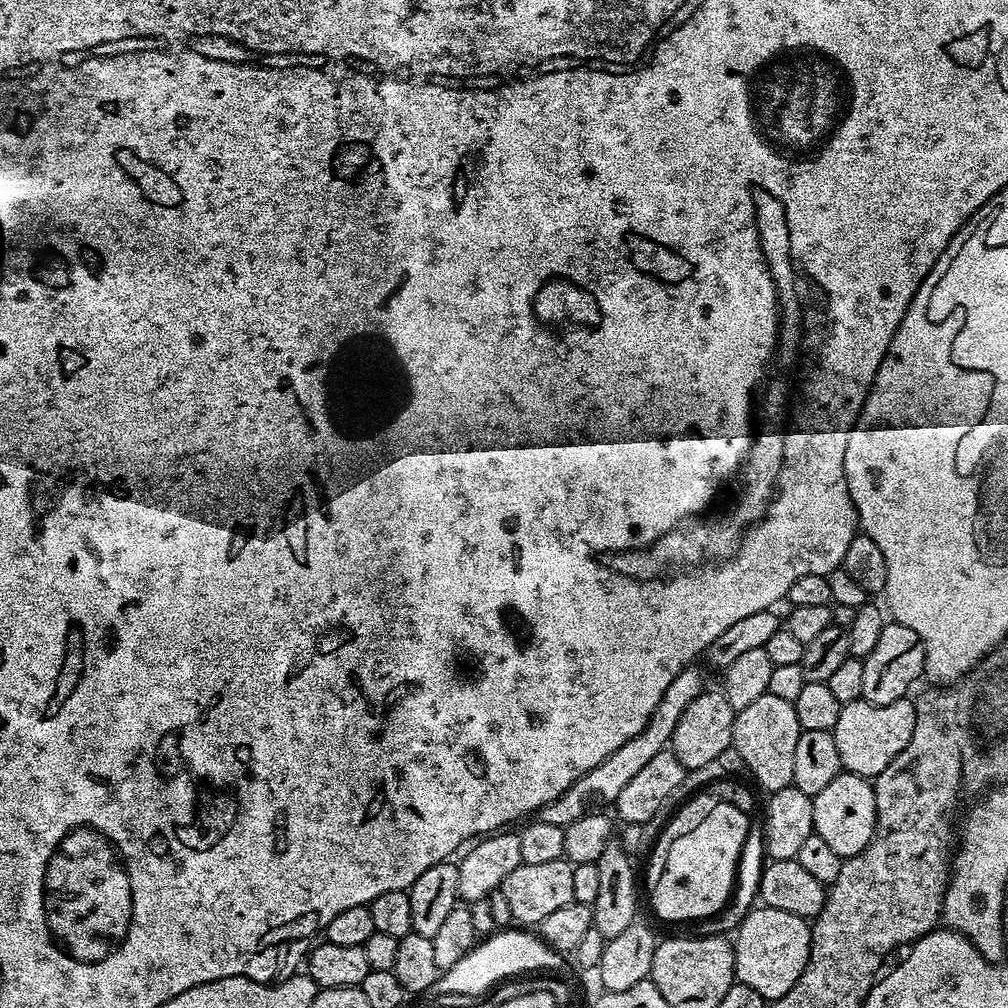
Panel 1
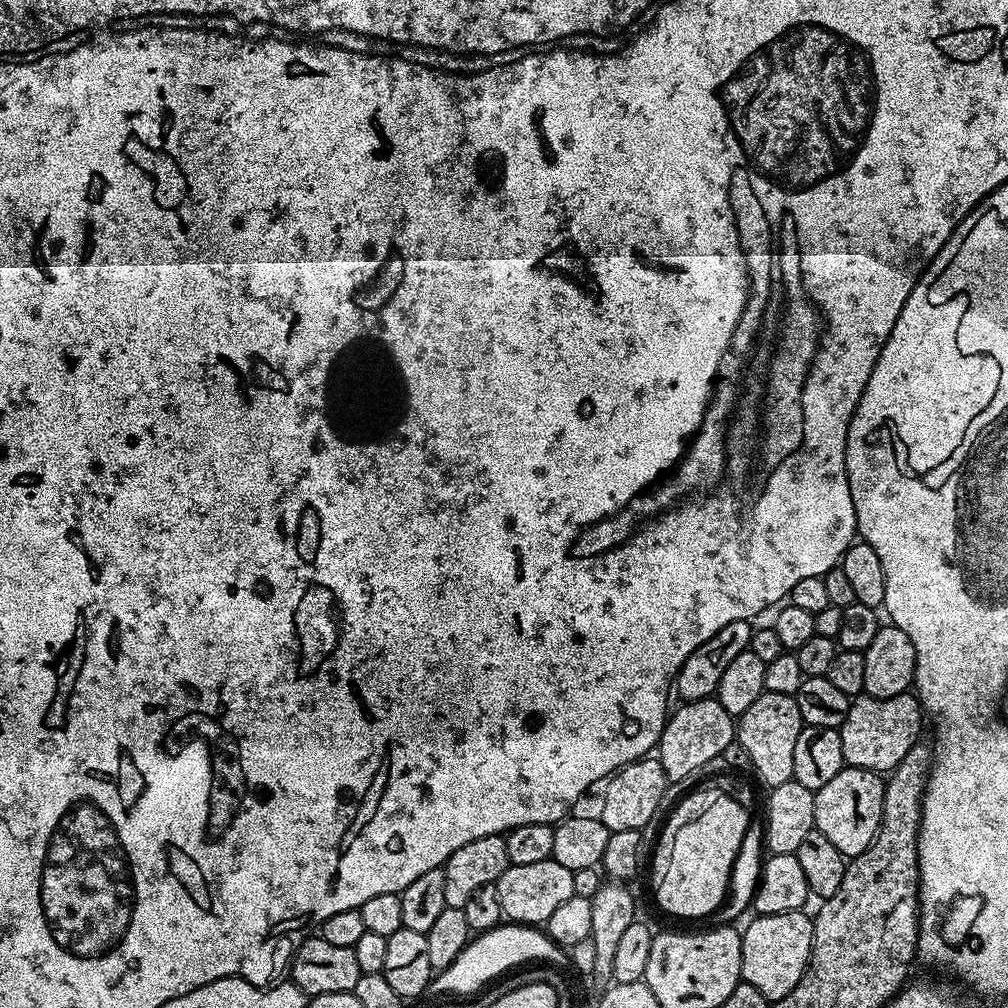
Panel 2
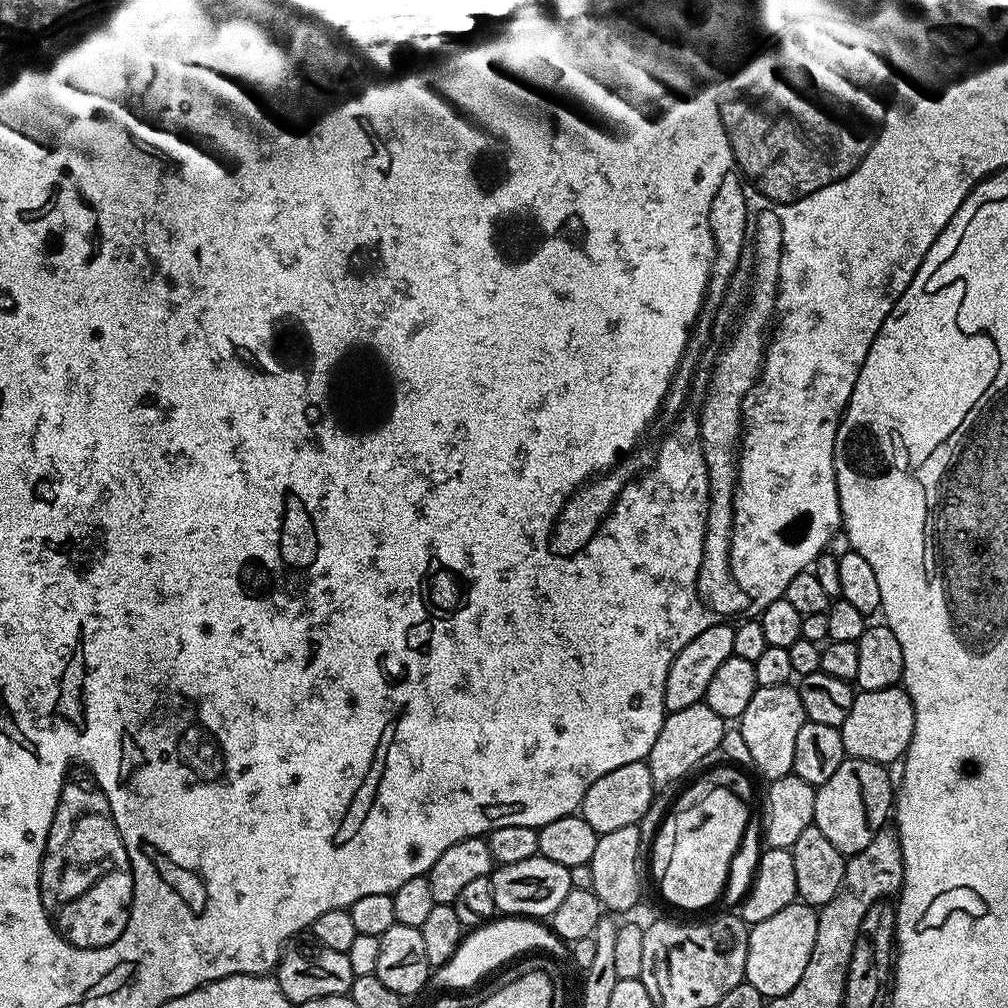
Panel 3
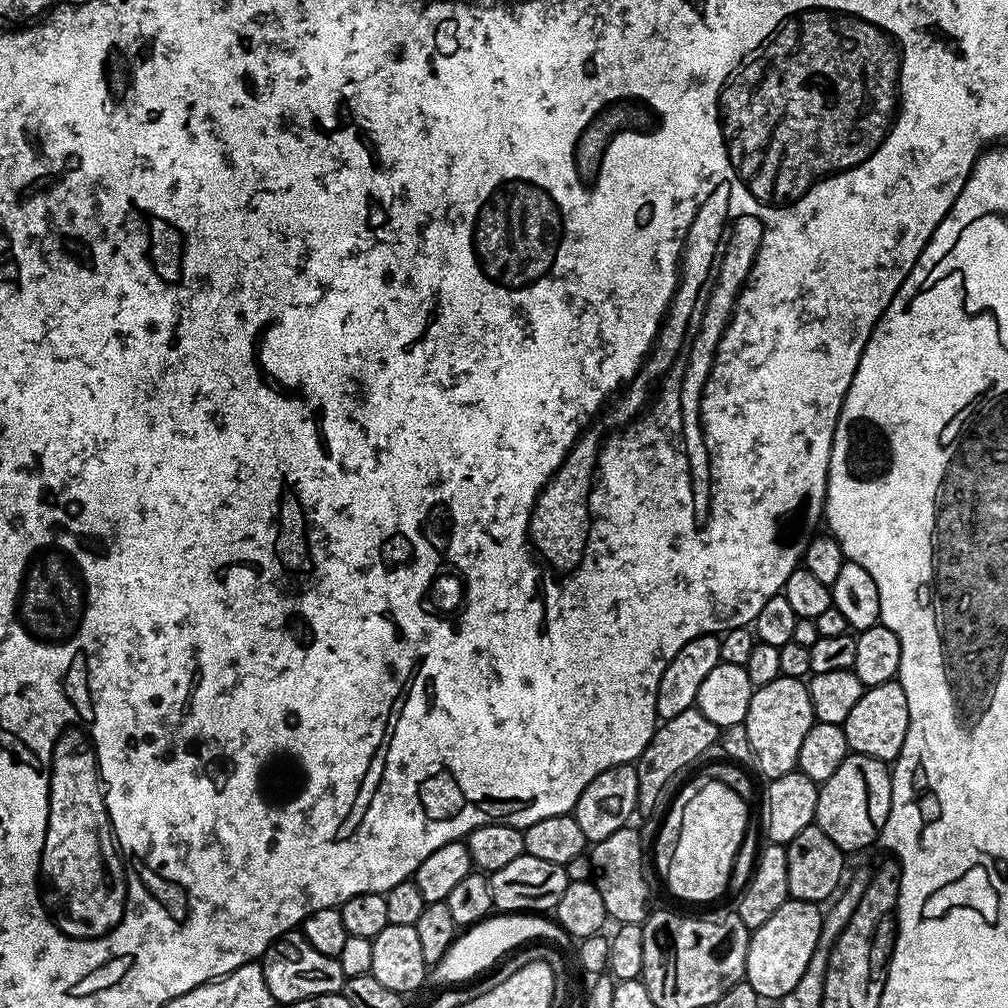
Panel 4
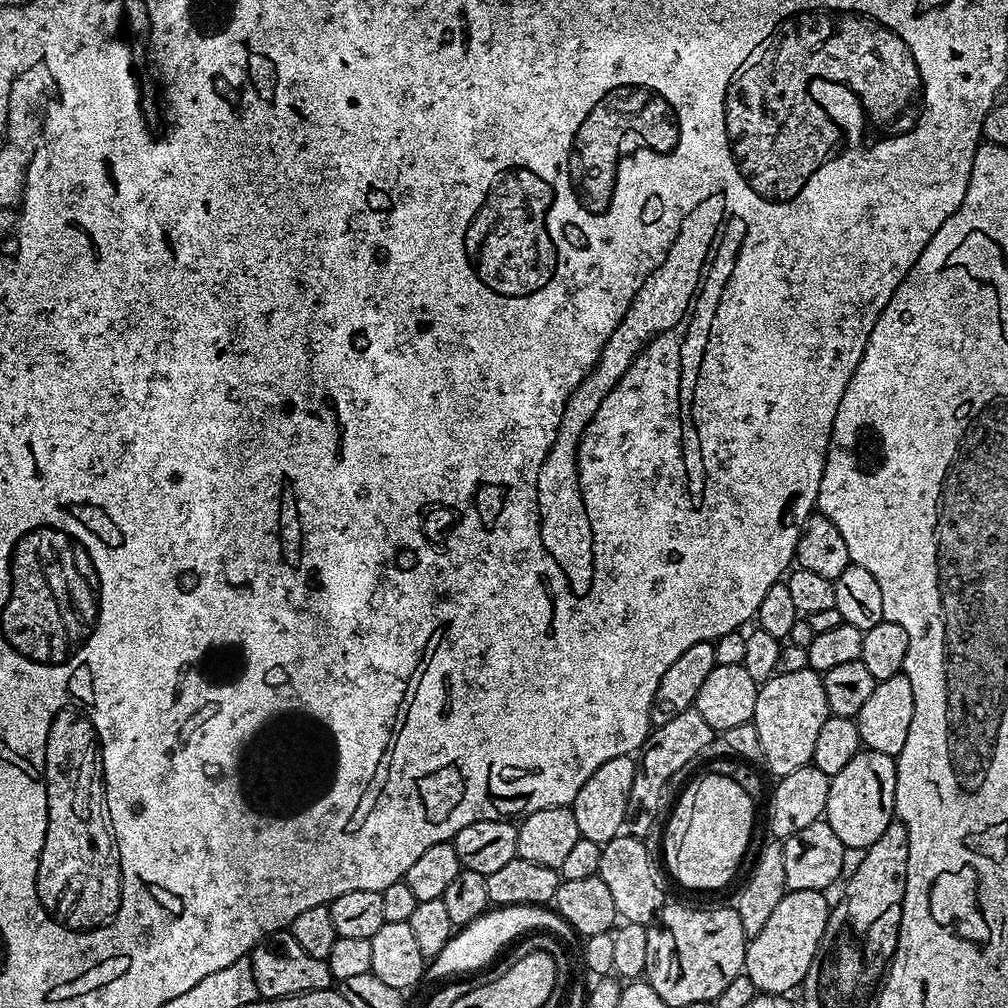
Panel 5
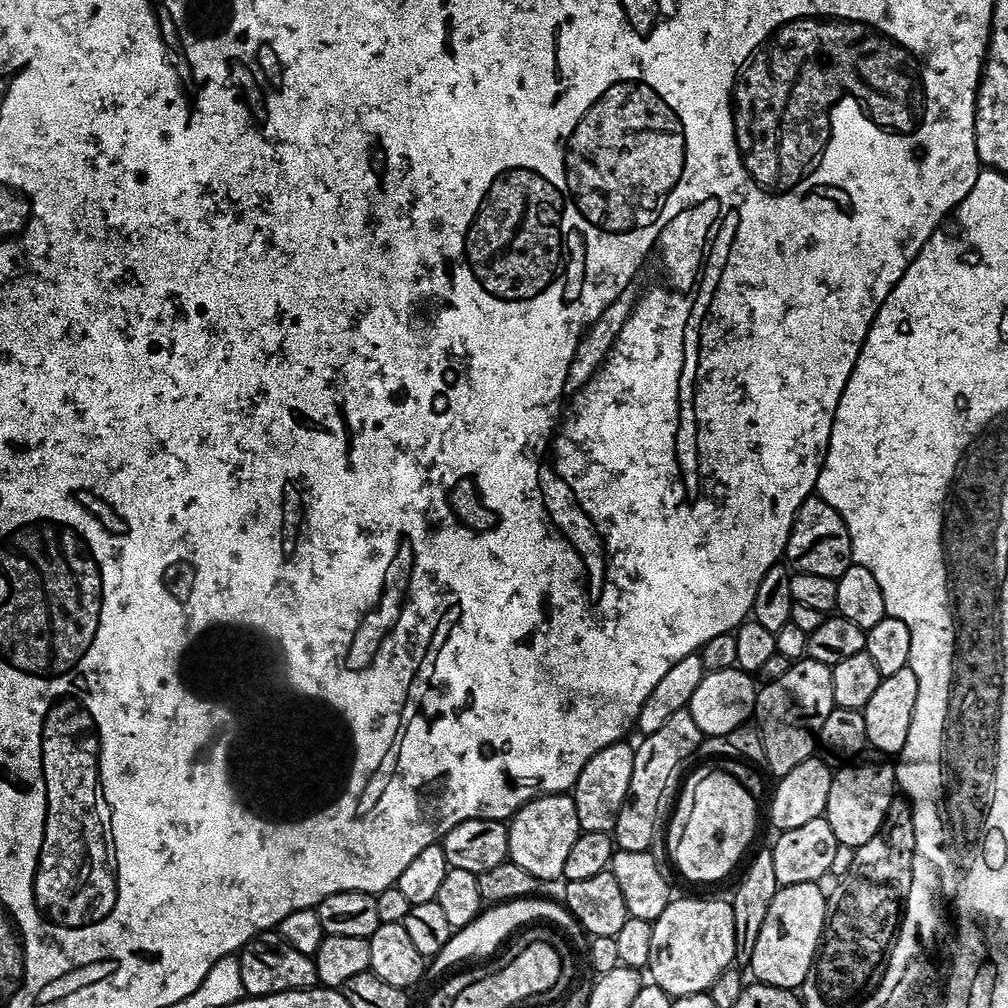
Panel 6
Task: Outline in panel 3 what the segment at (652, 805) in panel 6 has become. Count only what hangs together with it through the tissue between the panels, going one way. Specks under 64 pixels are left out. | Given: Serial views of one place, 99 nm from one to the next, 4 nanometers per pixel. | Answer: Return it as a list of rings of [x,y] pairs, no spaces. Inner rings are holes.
[[[703,703],[696,704],[690,710],[682,710],[678,714],[668,716],[654,746],[642,761],[653,785],[672,784],[675,780],[682,779],[687,772],[694,771],[712,751],[716,752],[721,747],[725,729],[725,724],[704,707]]]

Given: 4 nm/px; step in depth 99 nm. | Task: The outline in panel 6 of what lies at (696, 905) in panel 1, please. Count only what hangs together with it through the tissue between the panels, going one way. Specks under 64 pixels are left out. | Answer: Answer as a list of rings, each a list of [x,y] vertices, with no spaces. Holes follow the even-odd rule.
[[[712,768],[701,776],[692,776],[688,780],[688,804],[680,808],[680,820],[684,829],[680,832],[680,824],[672,820],[668,824],[668,852],[676,863],[676,868],[688,880],[697,880],[700,884],[712,884],[732,872],[732,867],[745,859],[744,851],[752,844],[756,836],[756,806],[758,800],[747,792],[742,783],[732,777],[731,771]]]

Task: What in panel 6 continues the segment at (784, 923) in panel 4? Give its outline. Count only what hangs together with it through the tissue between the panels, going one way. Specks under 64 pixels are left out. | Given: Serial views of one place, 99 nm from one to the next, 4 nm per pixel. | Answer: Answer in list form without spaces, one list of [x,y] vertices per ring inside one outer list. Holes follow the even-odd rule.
[[[798,882],[777,887],[774,902],[770,902],[770,910],[766,910],[766,922],[762,922],[762,930],[758,934],[758,942],[754,942],[754,954],[750,971],[755,979],[774,987],[784,987],[791,990],[799,989],[806,978],[813,960],[816,958],[820,941],[824,935],[824,926],[828,918],[829,897],[824,896],[819,883]]]

